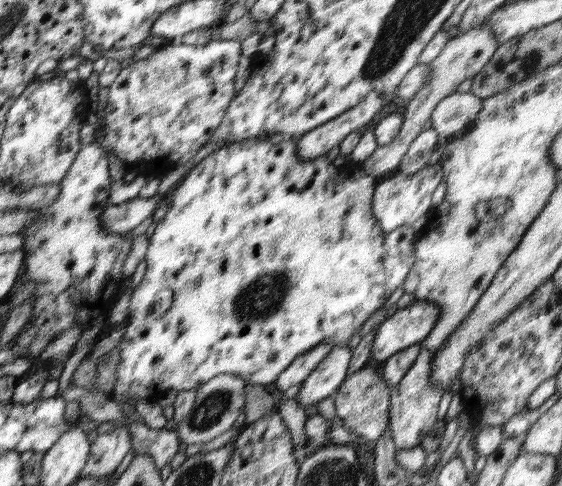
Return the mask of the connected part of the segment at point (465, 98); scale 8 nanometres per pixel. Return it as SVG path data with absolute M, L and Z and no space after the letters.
M470 91L445 96L433 108L431 128L449 139L460 139L480 112L481 104L482 98Z

